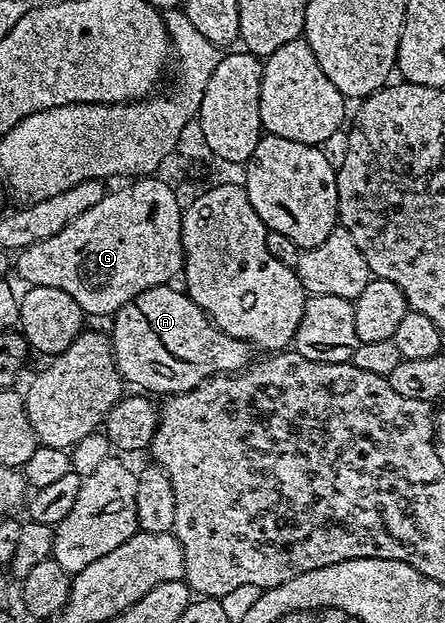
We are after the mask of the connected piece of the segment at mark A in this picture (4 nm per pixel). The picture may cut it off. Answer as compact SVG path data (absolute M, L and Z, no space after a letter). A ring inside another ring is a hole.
M173 285L157 286L140 292L128 304L124 304L112 316L114 322L108 329L110 347L114 350L114 359L123 383L132 385L147 395L183 394L196 388L204 380L215 378L218 374L237 374L249 367L252 362L251 347L245 342L228 336L213 322L206 313L186 295L185 289L173 290Z

